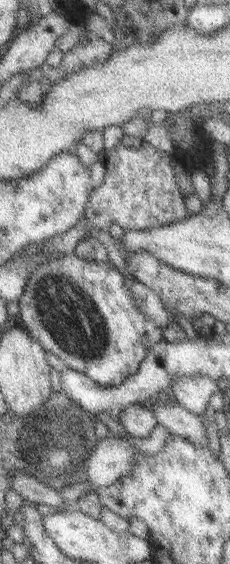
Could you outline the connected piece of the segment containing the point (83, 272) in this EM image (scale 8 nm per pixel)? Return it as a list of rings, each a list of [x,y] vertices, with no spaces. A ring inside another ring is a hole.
[[[74,253],[39,265],[29,277],[19,299],[20,326],[33,337],[48,354],[60,357],[68,368],[83,372],[96,384],[114,387],[134,375],[147,356],[148,350],[162,341],[162,329],[157,328],[135,304],[125,277],[114,264],[78,258]]]

